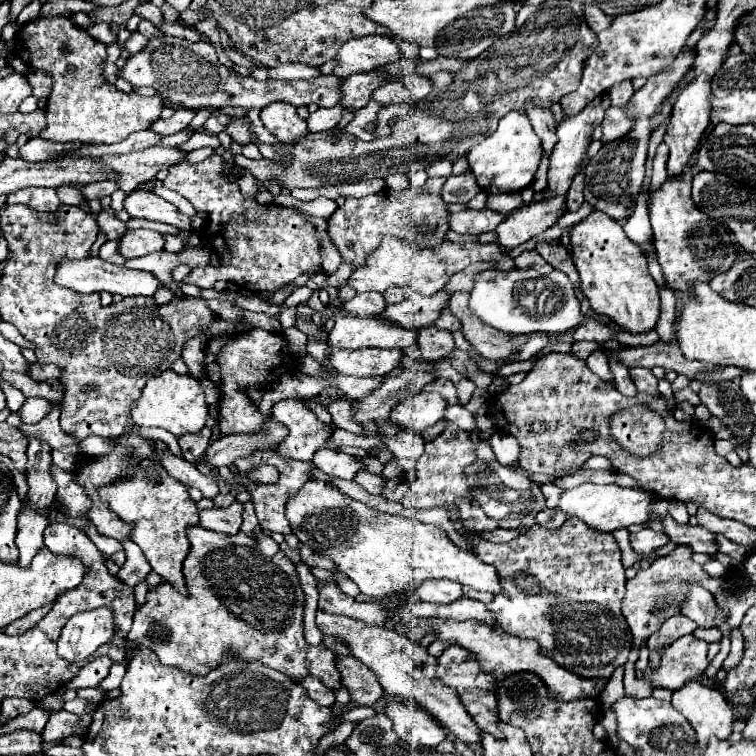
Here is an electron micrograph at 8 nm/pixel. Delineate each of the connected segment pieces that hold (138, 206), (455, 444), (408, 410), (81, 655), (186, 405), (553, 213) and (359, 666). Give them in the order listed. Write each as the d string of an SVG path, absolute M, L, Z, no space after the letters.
M148 189L128 193L124 199L124 209L128 211L130 217L144 217L160 223L170 223L178 229L192 229L188 215L182 215L172 203L164 201L162 197L154 195Z
M444 421L444 423L446 429L436 439L426 441L426 449L422 457L416 461L416 479L410 483L408 491L404 493L402 499L404 507L448 509L448 503L456 505L456 499L468 499L472 505L476 505L476 499L472 495L474 491L470 491L470 485L464 475L464 469L476 461L476 441L472 441L470 433L460 429L454 421Z
M422 391L406 401L400 401L392 409L390 419L400 427L422 433L428 427L436 425L440 419L444 419L444 409L446 409L446 401L438 393Z
M110 607L82 611L64 625L58 639L58 655L78 663L112 641L114 633L114 611L110 611Z
M172 369L150 379L144 385L140 399L138 403L134 403L134 409L132 409L132 419L136 425L162 427L174 433L176 437L184 433L198 433L204 427L206 417L208 417L208 405L206 405L206 395L202 391L200 381L194 379L192 375L178 375Z
M562 197L554 199L542 199L538 203L526 203L518 209L514 209L494 231L496 241L504 249L514 249L520 243L526 243L528 239L540 235L550 225L556 223L556 219L566 211Z
M338 657L336 667L342 675L342 685L348 689L352 703L372 707L382 697L382 687L376 683L378 679L358 659Z

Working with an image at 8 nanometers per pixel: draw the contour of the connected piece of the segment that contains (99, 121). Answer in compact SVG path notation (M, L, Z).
M38 17L26 23L16 35L14 55L18 55L26 67L42 71L52 79L52 93L46 105L46 129L40 131L42 139L84 145L118 143L134 131L148 129L164 107L164 101L158 95L128 95L114 85L108 85L100 69L100 63L106 59L106 45L88 37L88 33L78 29L70 17Z

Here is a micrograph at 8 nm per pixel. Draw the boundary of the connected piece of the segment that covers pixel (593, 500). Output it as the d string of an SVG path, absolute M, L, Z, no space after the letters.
M582 483L574 489L562 491L558 499L558 509L564 511L568 517L578 517L582 519L588 527L594 527L596 531L614 531L628 527L632 523L646 523L648 515L648 505L652 497L648 493L628 489L628 487L618 487L618 485L596 485L596 483Z

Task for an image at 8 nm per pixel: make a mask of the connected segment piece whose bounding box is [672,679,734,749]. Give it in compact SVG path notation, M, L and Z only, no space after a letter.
M692 679L684 687L674 691L672 705L694 727L700 749L708 745L708 739L712 735L716 735L718 739L726 739L730 735L734 713L718 689Z

